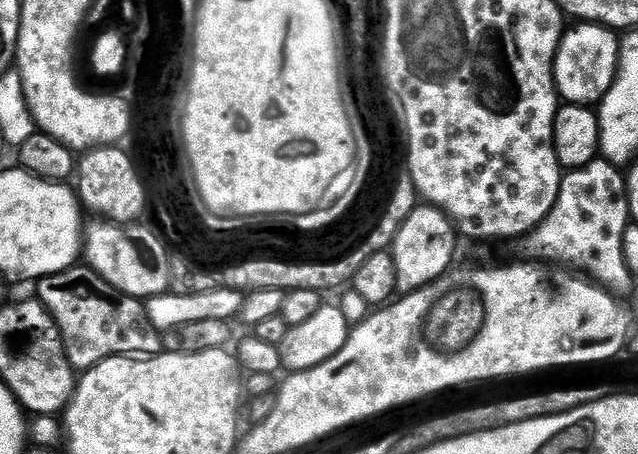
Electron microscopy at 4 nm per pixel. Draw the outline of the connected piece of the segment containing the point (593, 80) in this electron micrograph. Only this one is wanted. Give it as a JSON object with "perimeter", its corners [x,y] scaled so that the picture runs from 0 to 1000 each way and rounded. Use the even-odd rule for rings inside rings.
{"perimeter":[[[903,53],[879,84],[868,161],[871,205],[886,227],[926,236],[947,218],[966,172],[966,143],[972,139],[972,93],[964,79],[951,57]]]}

